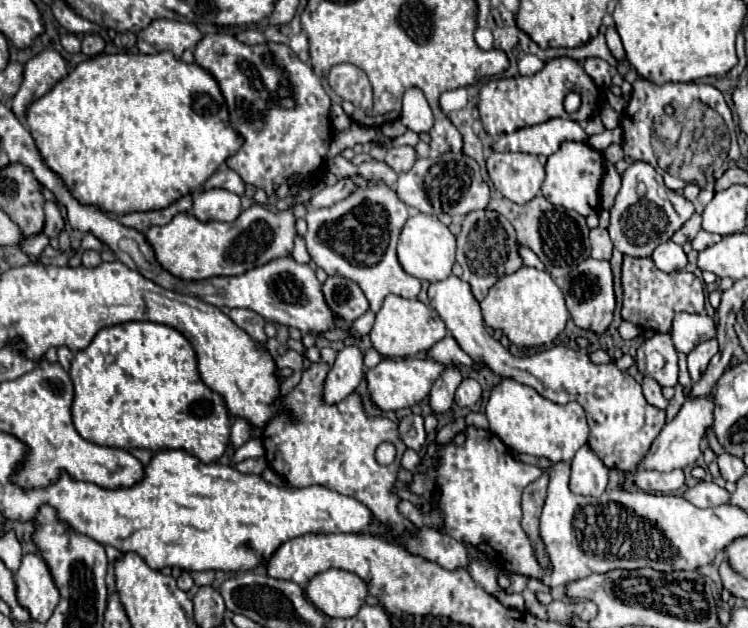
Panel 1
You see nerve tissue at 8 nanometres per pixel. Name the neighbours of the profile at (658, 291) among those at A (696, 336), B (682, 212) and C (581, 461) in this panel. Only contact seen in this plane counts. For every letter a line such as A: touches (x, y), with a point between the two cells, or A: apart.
A: touches (678, 313)
B: touches (637, 256)
C: apart

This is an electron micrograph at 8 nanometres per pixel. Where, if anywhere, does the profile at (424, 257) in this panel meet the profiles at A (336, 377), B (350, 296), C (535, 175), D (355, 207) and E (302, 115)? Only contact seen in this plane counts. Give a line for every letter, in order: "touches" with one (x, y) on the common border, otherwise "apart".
A: apart
B: apart
C: apart
D: touches (397, 256)
E: apart

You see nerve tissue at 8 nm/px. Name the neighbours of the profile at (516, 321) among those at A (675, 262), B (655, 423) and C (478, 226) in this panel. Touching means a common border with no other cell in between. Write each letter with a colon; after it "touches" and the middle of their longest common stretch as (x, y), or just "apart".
A: apart
B: touches (481, 315)
C: touches (497, 281)

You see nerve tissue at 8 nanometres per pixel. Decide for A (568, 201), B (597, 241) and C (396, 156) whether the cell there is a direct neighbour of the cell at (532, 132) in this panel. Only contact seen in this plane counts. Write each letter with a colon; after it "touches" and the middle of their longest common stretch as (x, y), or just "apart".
A: touches (564, 143)
B: apart
C: apart

